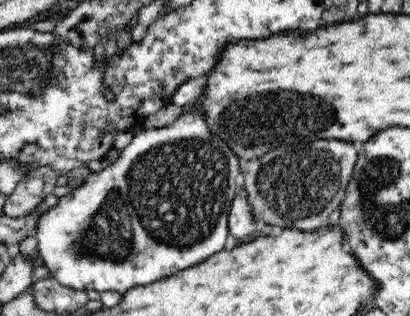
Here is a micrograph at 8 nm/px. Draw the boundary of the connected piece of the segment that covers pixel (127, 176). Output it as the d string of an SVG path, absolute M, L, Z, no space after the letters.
M199 111L184 112L172 124L159 128L134 126L134 136L118 158L102 171L85 176L85 182L58 197L54 208L36 224L38 255L58 283L76 290L124 292L172 276L204 262L224 250L228 214L239 187L243 161L226 141L216 137Z

